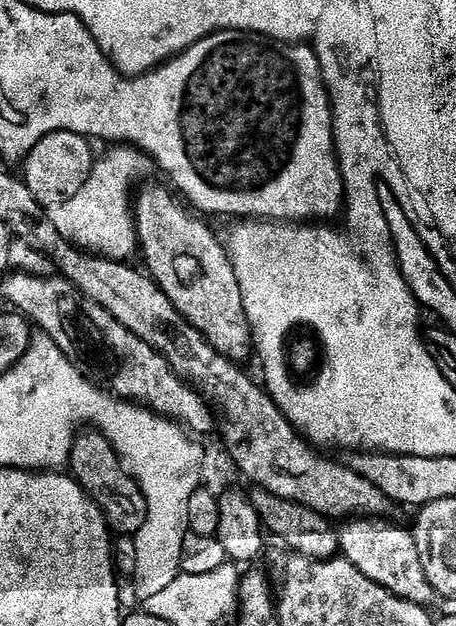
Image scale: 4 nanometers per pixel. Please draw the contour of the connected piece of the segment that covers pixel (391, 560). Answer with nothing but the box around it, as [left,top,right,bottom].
[338,518,437,605]

